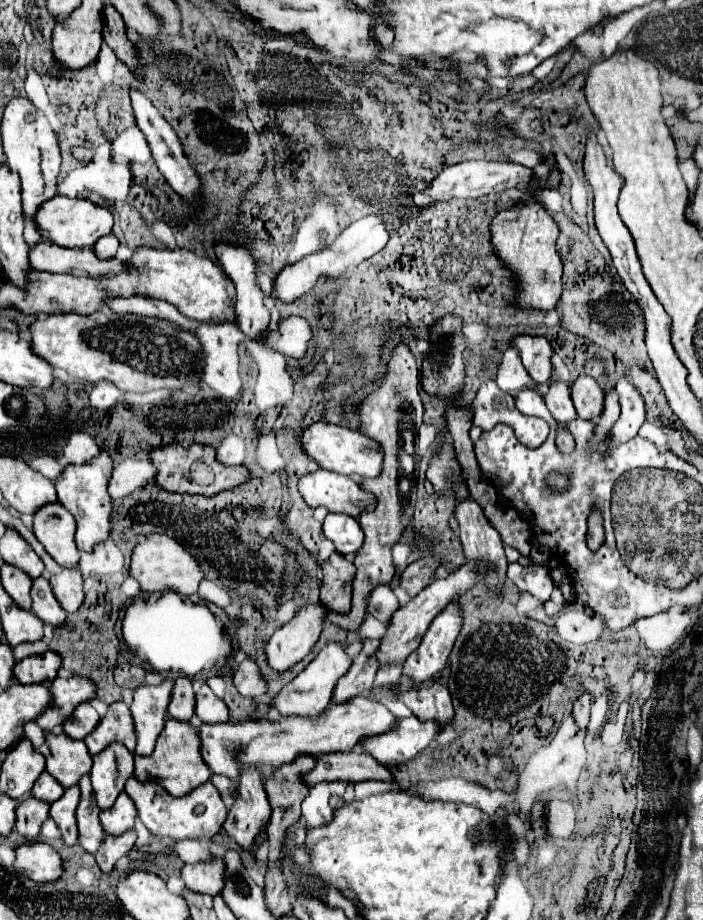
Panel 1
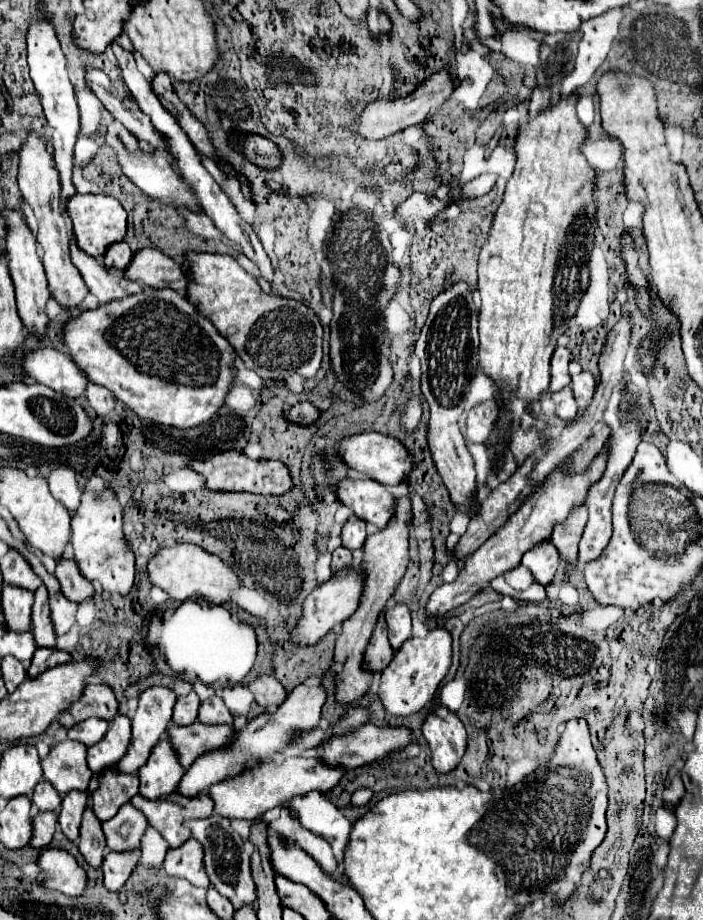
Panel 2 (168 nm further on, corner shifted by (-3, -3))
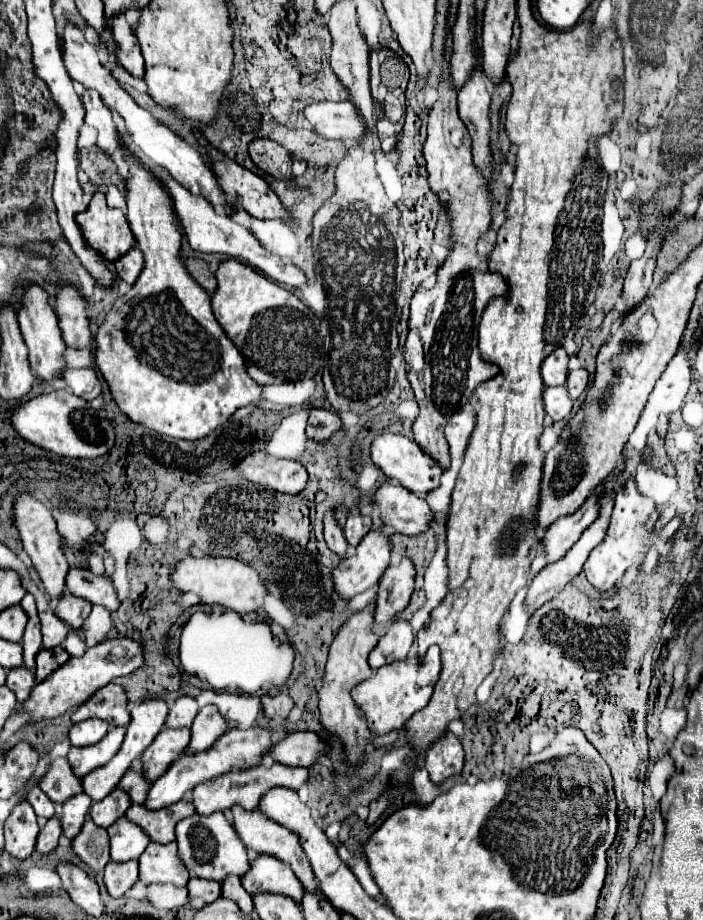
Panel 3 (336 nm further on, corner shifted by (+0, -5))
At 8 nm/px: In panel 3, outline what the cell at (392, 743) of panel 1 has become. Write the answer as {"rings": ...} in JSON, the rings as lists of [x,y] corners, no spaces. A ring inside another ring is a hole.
{"rings":[[[289,733],[285,739],[273,743],[265,755],[289,767],[311,767],[317,753],[325,753],[327,745],[315,733]]]}

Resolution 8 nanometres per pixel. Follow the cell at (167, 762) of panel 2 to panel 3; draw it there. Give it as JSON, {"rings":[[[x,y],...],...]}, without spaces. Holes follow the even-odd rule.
{"rings":[[[129,769],[129,771],[121,777],[117,789],[123,789],[123,791],[131,797],[133,803],[141,803],[141,801],[145,801],[145,795],[147,795],[147,791],[149,791],[149,785],[151,785],[151,783],[139,775],[139,769]]]}

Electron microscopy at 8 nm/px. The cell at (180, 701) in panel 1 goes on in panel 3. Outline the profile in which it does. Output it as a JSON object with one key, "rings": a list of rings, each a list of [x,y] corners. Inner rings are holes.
{"rings":[[[179,697],[175,701],[175,705],[171,707],[169,715],[167,715],[167,723],[165,727],[169,729],[183,729],[183,727],[191,727],[195,715],[197,715],[197,701],[193,697]]]}

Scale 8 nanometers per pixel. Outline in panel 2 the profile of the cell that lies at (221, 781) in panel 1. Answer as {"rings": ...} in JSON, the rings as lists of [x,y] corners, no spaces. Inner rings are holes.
{"rings":[[[290,757],[284,763],[274,763],[268,761],[264,765],[248,769],[246,773],[238,775],[238,777],[228,777],[216,785],[212,785],[208,789],[210,797],[214,799],[214,811],[222,817],[234,819],[258,819],[262,817],[268,809],[276,807],[276,805],[288,805],[294,797],[306,795],[314,789],[328,793],[332,791],[340,779],[344,777],[346,769],[344,767],[330,767],[324,761],[320,761],[318,757]]]}

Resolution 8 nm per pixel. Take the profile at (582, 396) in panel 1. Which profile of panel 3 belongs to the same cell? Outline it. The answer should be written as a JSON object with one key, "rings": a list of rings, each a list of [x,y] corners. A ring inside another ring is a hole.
{"rings":[[[575,369],[569,373],[567,377],[567,389],[569,389],[569,395],[573,399],[577,399],[585,389],[587,389],[587,381],[589,381],[589,373],[585,369]]]}

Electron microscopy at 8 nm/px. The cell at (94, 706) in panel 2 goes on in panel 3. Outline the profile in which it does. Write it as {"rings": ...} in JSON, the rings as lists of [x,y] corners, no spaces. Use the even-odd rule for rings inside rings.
{"rings":[[[109,683],[101,687],[91,699],[87,699],[77,711],[73,711],[73,723],[85,721],[89,717],[97,717],[107,721],[109,725],[129,725],[131,715],[127,711],[127,695],[125,689],[117,683]]]}

